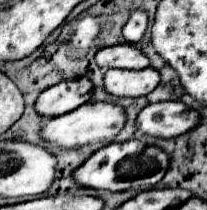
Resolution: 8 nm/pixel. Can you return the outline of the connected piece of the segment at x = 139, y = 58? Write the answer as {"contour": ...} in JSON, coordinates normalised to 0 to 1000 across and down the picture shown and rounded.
{"contour":[[[638,214],[502,224],[464,252],[454,290],[483,329],[696,329],[725,310],[725,281]]]}

